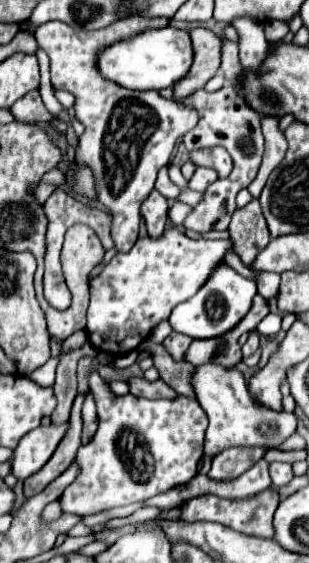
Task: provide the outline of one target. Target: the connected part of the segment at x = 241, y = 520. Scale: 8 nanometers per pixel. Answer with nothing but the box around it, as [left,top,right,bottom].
[181,490,279,538]

